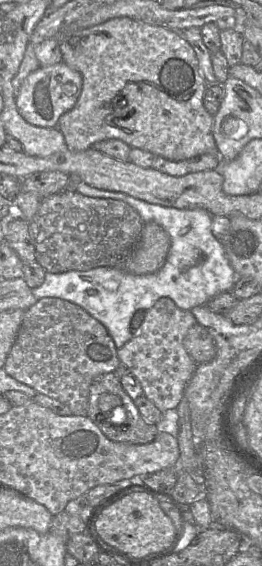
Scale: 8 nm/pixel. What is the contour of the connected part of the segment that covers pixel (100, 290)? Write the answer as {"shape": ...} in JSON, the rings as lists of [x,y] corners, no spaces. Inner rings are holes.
{"shape":[[[83,181],[76,191],[88,197],[124,201],[136,210],[144,223],[155,222],[162,226],[171,239],[166,262],[157,272],[144,275],[128,273],[122,267],[98,267],[63,273],[46,271],[44,282],[32,289],[37,300],[54,297],[77,304],[106,327],[119,349],[134,336],[130,330],[133,314],[141,309],[150,309],[160,298],[168,297],[180,309],[191,311],[193,307],[206,304],[216,295],[233,289],[239,276],[229,263],[223,244],[212,233],[212,215],[208,211],[151,204],[122,192],[91,187]]]}

